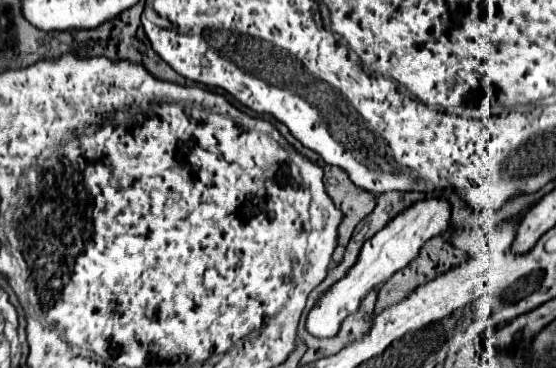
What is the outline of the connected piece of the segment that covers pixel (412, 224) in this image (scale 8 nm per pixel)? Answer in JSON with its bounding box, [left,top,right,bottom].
[306,197,452,337]

